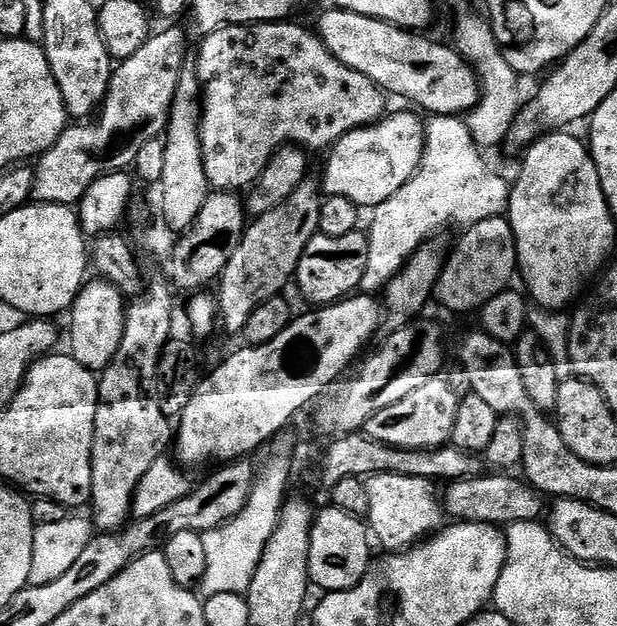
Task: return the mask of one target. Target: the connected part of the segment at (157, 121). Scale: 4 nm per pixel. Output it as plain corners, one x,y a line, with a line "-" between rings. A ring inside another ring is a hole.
162,30
159,34
158,31
151,33
149,40
134,55
121,59
113,67
110,87
96,117
81,124
67,125
66,131
56,140
56,144
52,144
52,148
45,150
37,159
34,166
34,183
30,192
31,199
43,206
73,207
81,201
86,189
107,172
110,157
125,142
133,143
137,138
145,140
159,137
166,129
166,119
170,116
178,75
182,73
184,65
182,57
185,54
185,36
178,30

